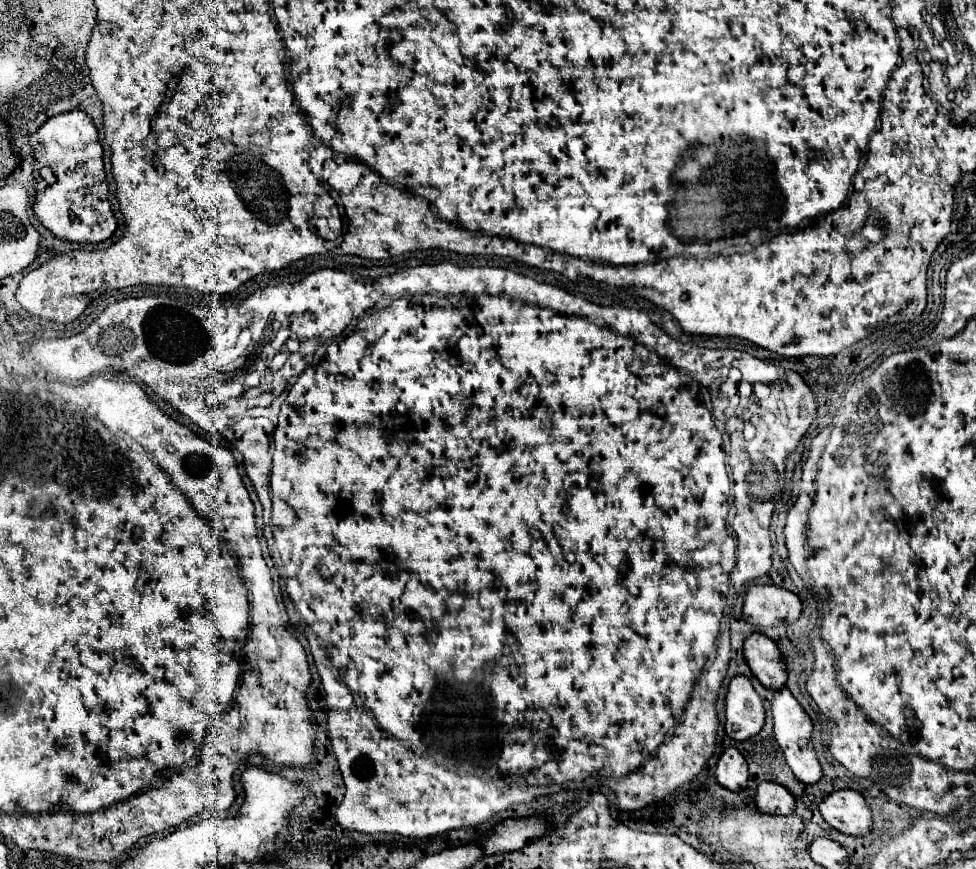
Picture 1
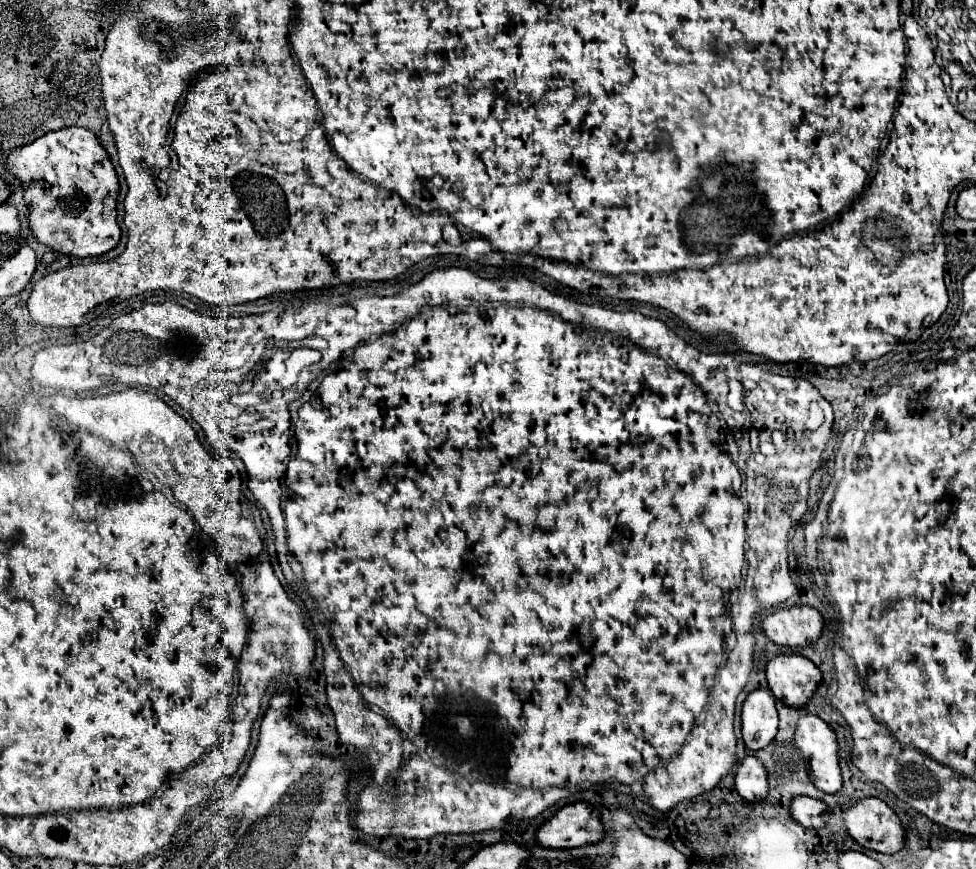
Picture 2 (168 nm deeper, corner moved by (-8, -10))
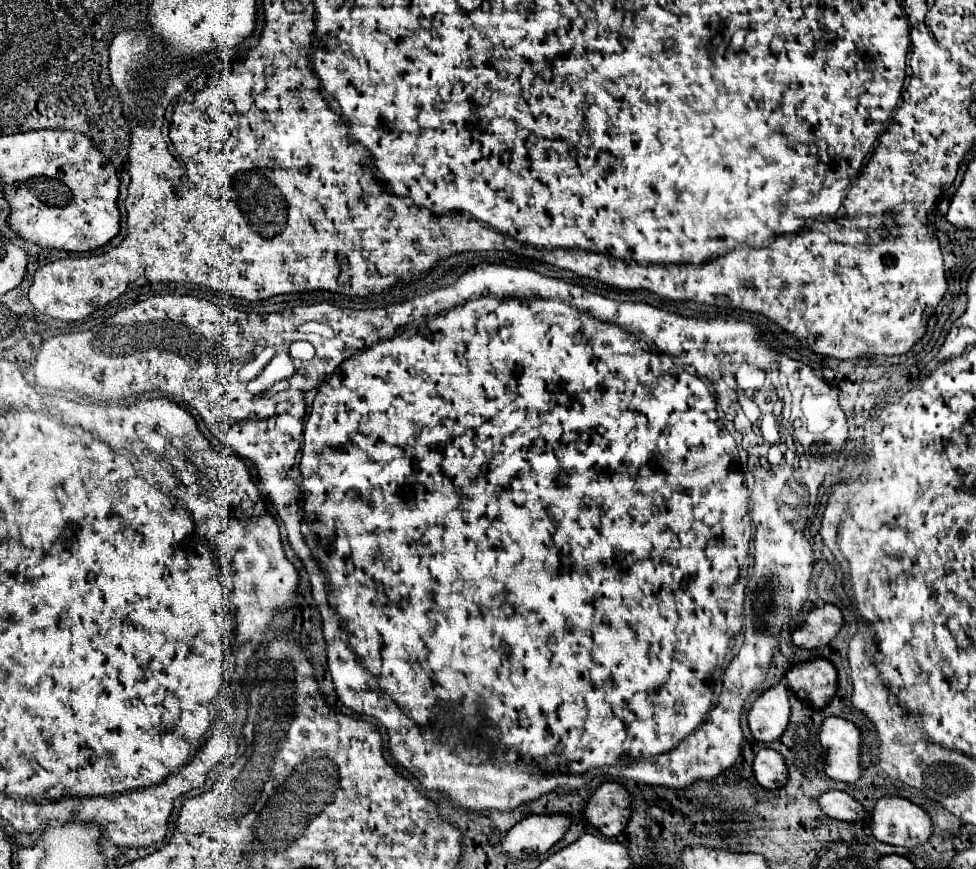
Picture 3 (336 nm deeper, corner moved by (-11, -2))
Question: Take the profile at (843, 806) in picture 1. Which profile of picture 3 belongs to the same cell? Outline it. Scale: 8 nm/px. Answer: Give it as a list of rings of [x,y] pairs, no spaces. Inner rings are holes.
[[[898,796],[880,798],[872,808],[866,826],[876,840],[906,848],[924,844],[932,834],[928,814],[920,806]]]

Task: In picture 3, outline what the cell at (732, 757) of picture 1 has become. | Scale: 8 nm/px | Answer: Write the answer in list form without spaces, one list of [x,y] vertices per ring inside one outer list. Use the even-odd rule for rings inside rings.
[[[762,748],[752,764],[754,776],[758,780],[758,784],[766,790],[776,790],[780,786],[786,784],[786,764],[784,758],[770,748]]]

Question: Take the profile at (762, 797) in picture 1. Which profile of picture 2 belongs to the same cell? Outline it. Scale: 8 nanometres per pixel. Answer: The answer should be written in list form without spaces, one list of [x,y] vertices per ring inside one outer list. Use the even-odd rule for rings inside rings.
[[[799,796],[791,800],[791,816],[805,828],[821,828],[827,824],[827,804],[815,798]]]

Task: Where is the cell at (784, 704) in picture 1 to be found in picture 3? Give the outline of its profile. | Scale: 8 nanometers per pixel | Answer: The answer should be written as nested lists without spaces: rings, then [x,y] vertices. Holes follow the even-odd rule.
[[[828,716],[820,722],[820,744],[826,748],[826,776],[852,784],[860,778],[860,730],[844,718]]]

